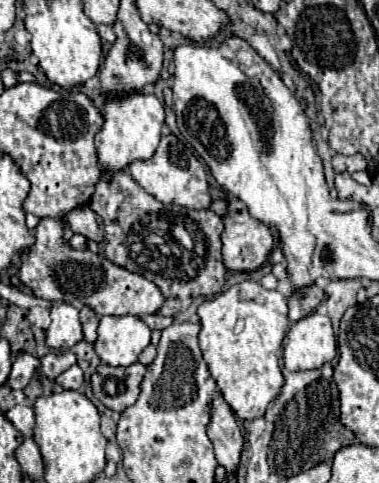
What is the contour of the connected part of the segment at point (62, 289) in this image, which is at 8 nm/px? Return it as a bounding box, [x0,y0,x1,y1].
[20,218,164,316]

